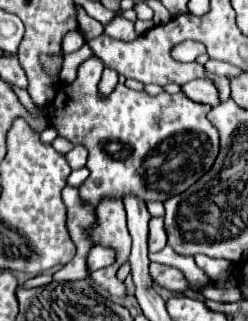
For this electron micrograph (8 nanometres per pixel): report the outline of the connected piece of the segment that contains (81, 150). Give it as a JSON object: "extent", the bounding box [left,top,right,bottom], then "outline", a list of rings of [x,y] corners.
{"extent":[66,144,88,170],"outline":[[[78,144],[78,146],[74,146],[74,150],[70,150],[70,152],[66,154],[66,158],[68,158],[68,162],[70,162],[70,168],[72,168],[72,170],[82,168],[82,166],[86,164],[88,150],[86,150],[82,144]]]}

